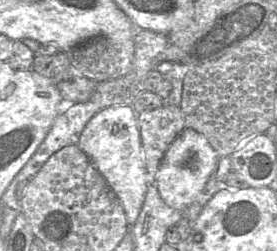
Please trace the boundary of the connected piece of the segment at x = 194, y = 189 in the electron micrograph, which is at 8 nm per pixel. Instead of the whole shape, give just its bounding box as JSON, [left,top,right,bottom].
[156,127,218,209]

